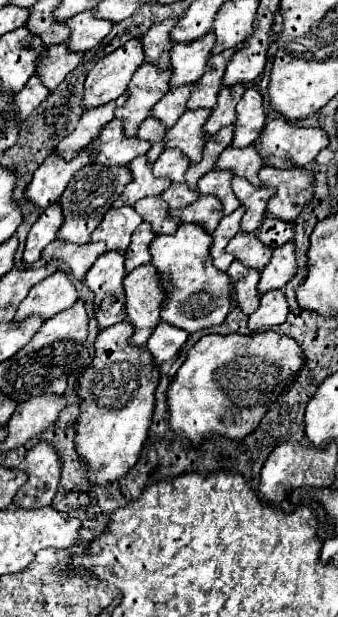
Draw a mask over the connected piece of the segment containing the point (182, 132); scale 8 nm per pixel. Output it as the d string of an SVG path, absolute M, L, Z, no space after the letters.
M195 109L195 111L185 111L177 125L167 129L167 135L163 139L163 145L165 149L169 147L175 147L175 149L181 149L191 163L199 163L201 161L201 151L203 151L203 145L205 145L205 139L203 137L203 123L207 121L209 117L209 109Z

